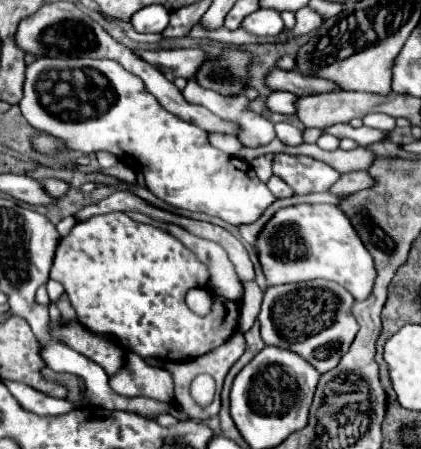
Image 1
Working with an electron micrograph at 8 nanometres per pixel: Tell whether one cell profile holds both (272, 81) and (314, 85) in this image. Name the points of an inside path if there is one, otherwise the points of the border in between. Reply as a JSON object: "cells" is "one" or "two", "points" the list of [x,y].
{"cells":"one","points":[[296,81]]}

